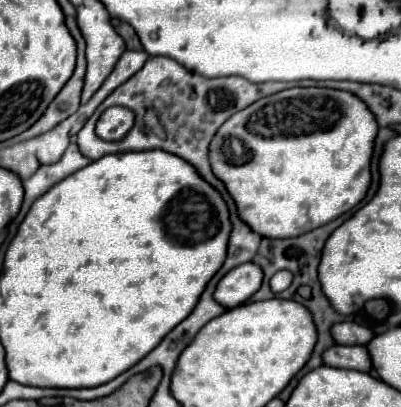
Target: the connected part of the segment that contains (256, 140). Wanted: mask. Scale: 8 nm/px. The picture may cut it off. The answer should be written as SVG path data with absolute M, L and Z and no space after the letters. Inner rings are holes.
M289 88L233 114L209 146L211 168L237 202L239 216L261 236L293 238L355 208L371 184L371 158L379 122L355 94L331 88Z

